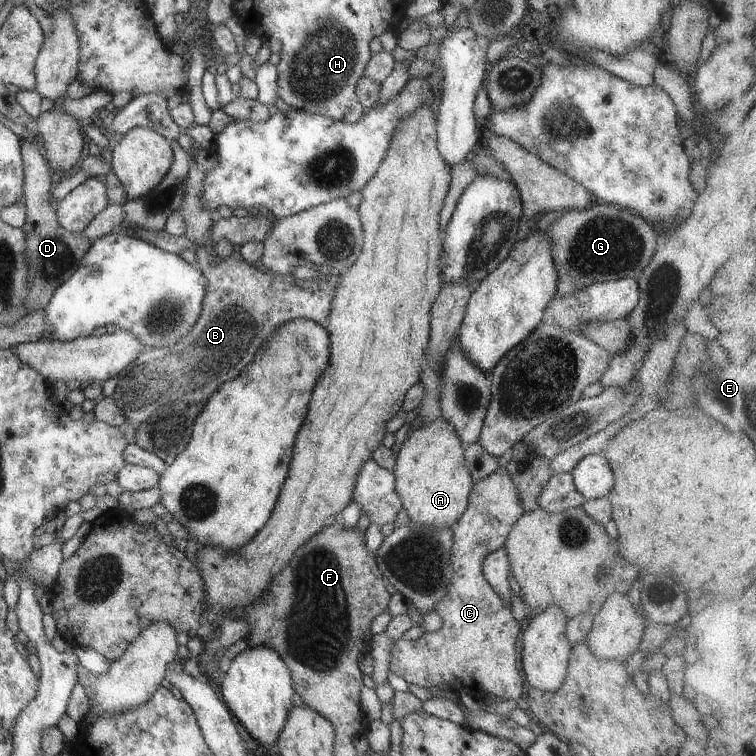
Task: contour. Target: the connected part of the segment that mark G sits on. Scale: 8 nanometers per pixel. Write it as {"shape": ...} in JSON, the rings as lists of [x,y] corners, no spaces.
{"shape":[[[594,202],[582,211],[568,211],[556,220],[545,234],[549,237],[551,256],[557,273],[557,292],[555,297],[570,297],[584,291],[593,283],[615,279],[640,279],[644,268],[650,263],[657,250],[657,232],[639,213],[618,205]]]}

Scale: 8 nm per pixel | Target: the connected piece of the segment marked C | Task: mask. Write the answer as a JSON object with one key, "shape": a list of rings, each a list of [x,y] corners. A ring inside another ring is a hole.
{"shape":[[[499,467],[491,476],[474,484],[467,510],[452,529],[450,563],[453,576],[450,588],[448,593],[435,603],[435,611],[442,619],[442,628],[436,632],[425,632],[418,640],[394,641],[389,651],[389,672],[402,677],[408,685],[418,685],[426,689],[448,685],[455,694],[467,694],[481,703],[484,702],[483,696],[489,694],[501,699],[520,700],[524,692],[524,680],[516,666],[516,641],[520,636],[521,624],[512,616],[511,608],[485,578],[483,563],[493,551],[505,547],[510,532],[524,514],[523,505],[507,468]]]}

